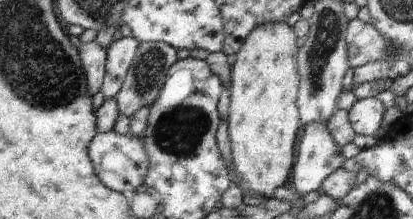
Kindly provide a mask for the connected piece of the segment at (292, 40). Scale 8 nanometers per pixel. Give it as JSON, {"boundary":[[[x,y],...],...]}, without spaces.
{"boundary":[[[271,22],[260,25],[249,35],[244,49],[238,54],[234,63],[231,83],[231,114],[229,115],[229,135],[233,147],[234,168],[241,183],[239,187],[245,191],[262,193],[273,198],[273,193],[288,185],[296,169],[297,139],[299,131],[303,131],[300,110],[301,74],[298,64],[300,43],[294,26],[287,22]]]}

